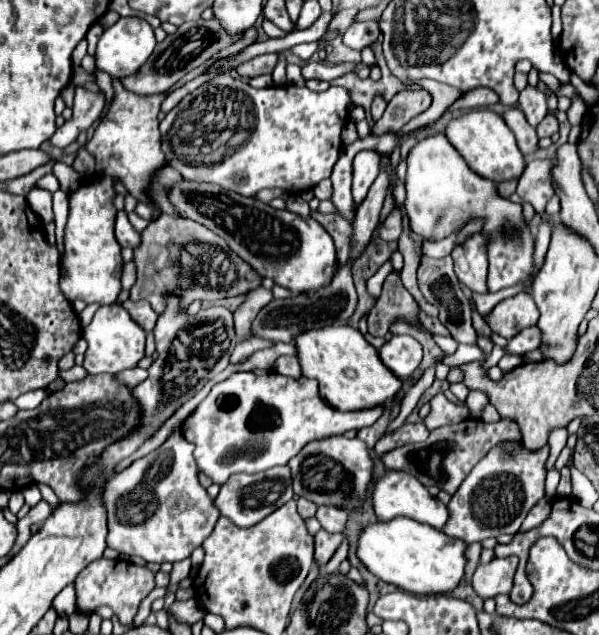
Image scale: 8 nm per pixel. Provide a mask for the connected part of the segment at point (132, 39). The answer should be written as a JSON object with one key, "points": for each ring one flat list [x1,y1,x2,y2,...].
{"points":[[121,17,115,25,107,27,105,33,101,35,99,43,97,43,97,69,109,73,111,77,127,77,129,73,135,73,135,69,139,69,139,65,143,65,143,61,147,61,147,57,153,53,155,49,155,35,151,25,145,19,139,17]]}

